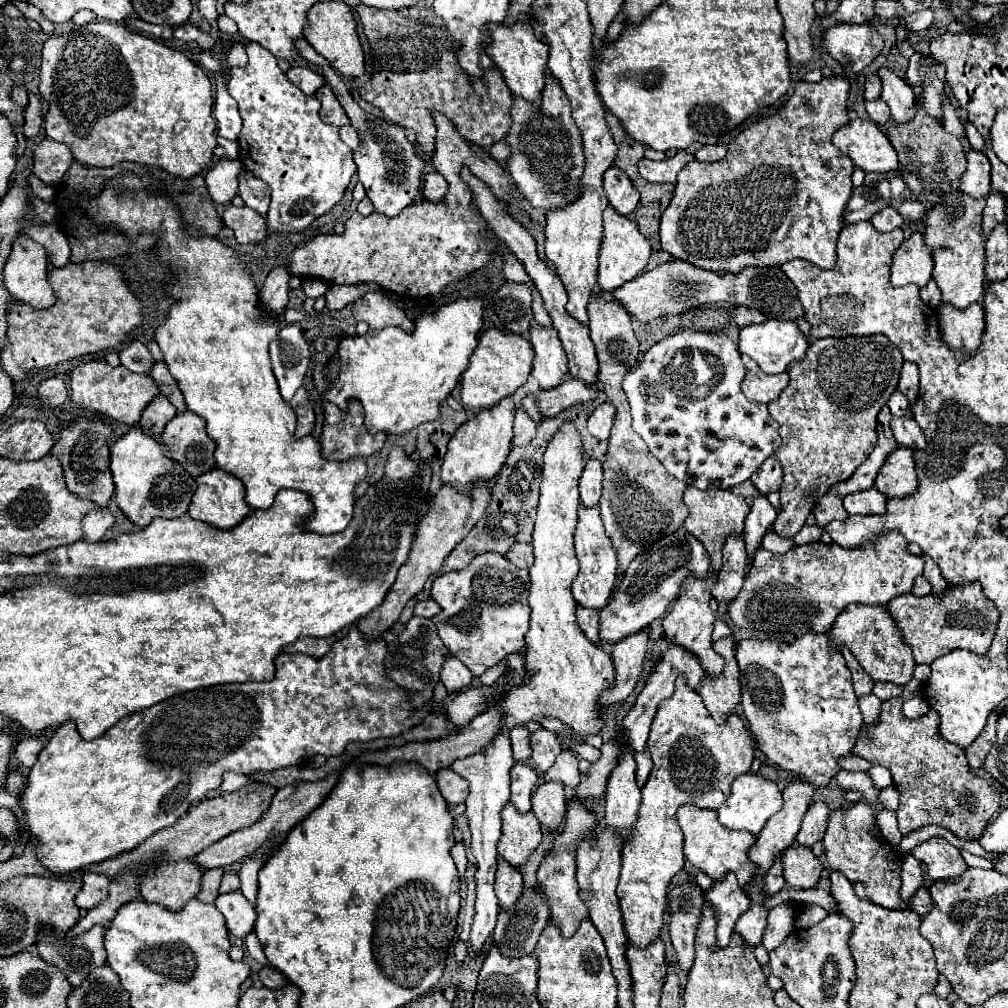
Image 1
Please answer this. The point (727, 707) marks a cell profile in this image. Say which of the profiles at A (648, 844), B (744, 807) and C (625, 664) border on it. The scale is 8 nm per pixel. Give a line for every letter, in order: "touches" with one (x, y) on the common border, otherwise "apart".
A: touches (709, 711)
B: apart
C: apart

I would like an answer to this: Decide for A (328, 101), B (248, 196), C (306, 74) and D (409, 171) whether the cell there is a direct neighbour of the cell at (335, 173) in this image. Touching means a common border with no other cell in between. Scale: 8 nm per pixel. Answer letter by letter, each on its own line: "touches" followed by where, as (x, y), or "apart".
A: touches (320, 117)
B: touches (266, 188)
C: touches (297, 86)
D: touches (354, 162)

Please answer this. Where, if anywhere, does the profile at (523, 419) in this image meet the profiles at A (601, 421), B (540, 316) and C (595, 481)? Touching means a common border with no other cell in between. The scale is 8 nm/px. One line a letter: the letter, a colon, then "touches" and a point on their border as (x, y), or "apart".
A: apart
B: apart
C: apart

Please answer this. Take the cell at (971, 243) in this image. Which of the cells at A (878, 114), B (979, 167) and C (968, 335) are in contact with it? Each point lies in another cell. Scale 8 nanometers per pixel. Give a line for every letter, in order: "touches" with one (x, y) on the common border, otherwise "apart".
A: apart
B: touches (970, 196)
C: touches (960, 309)

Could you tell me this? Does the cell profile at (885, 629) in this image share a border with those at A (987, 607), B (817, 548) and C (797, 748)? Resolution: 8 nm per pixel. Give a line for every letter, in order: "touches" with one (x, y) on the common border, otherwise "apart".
A: touches (901, 634)
B: touches (855, 604)
C: touches (829, 644)

